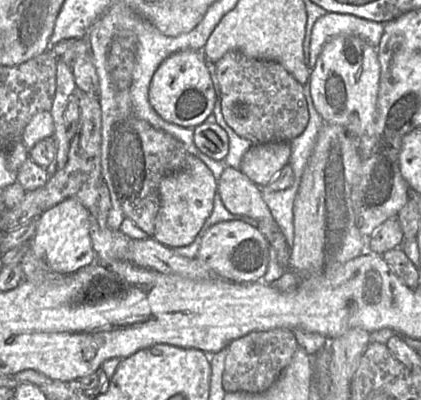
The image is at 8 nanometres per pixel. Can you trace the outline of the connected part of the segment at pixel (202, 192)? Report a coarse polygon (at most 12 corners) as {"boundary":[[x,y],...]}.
{"boundary":[[189,155],[160,181],[151,236],[191,244],[213,209],[217,181]]}

